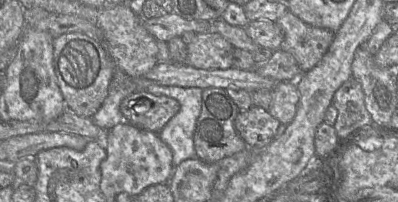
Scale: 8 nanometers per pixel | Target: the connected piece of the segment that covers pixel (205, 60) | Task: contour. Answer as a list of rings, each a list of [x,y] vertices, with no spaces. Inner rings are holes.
[[[197,33],[186,46],[187,65],[206,70],[232,67],[234,47],[219,33]]]

